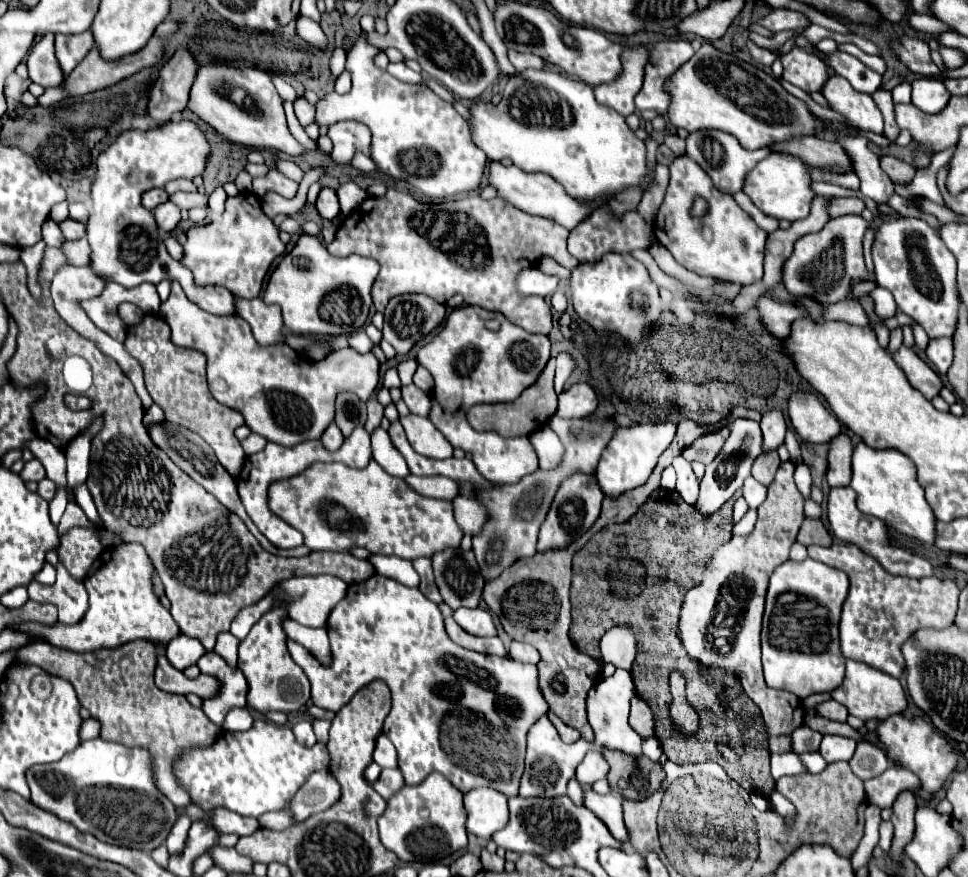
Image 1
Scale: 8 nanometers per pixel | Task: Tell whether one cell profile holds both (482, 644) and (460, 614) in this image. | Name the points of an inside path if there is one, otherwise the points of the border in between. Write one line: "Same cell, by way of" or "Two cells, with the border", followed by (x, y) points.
Two cells, with the border (457, 625), (459, 627), (462, 627), (463, 631), (466, 631), (468, 634), (477, 637), (497, 636)

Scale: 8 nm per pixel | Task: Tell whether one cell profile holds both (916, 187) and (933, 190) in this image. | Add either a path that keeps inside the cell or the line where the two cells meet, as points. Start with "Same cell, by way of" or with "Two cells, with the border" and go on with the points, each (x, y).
Same cell, by way of (925, 186)

